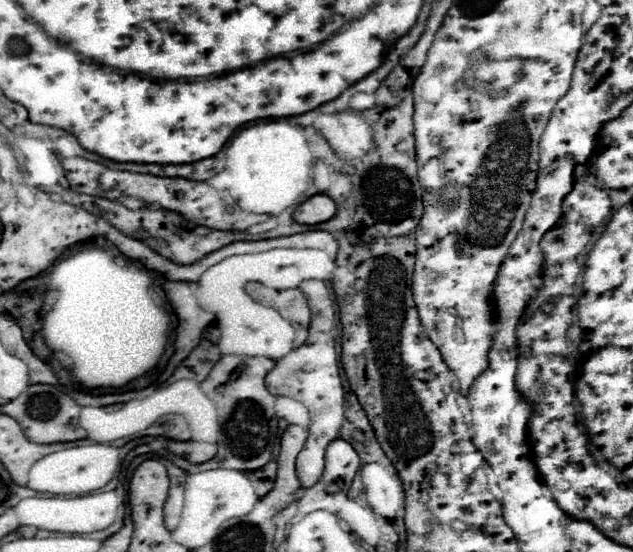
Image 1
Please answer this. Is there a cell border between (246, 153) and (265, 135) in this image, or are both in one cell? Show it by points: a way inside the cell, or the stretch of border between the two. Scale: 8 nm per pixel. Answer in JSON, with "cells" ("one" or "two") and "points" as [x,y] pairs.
{"cells":"one","points":[[260,149]]}

